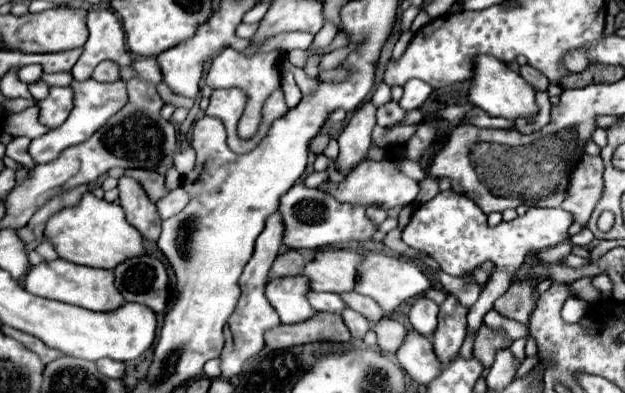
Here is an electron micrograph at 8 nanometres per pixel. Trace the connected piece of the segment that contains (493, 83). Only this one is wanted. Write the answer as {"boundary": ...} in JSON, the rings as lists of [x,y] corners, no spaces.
{"boundary":[[[477,56],[475,76],[473,76],[471,90],[469,90],[469,102],[473,106],[483,108],[491,116],[501,116],[501,118],[507,118],[507,120],[527,118],[527,122],[531,122],[539,112],[537,102],[535,102],[535,88],[531,84],[527,84],[507,64],[495,60],[491,56]]]}

